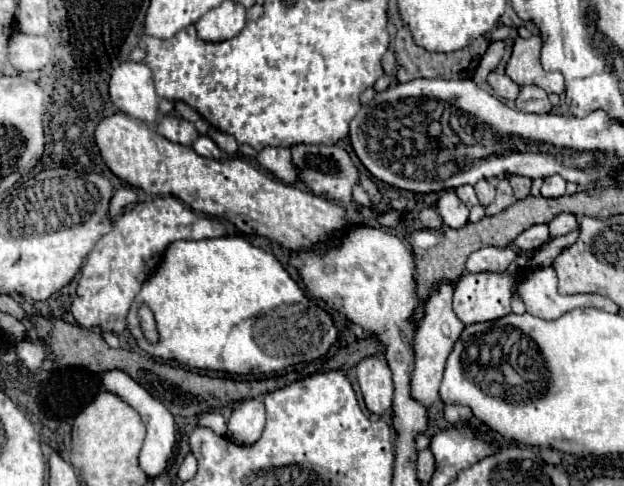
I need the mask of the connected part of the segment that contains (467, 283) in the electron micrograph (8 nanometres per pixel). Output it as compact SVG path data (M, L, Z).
M520 254L506 272L478 272L478 274L460 276L460 280L456 282L456 292L454 292L454 312L456 312L456 316L466 326L508 316L512 312L510 310L510 298L512 298L510 288L512 288L512 282L516 280L516 272L524 266L526 266L526 256Z

